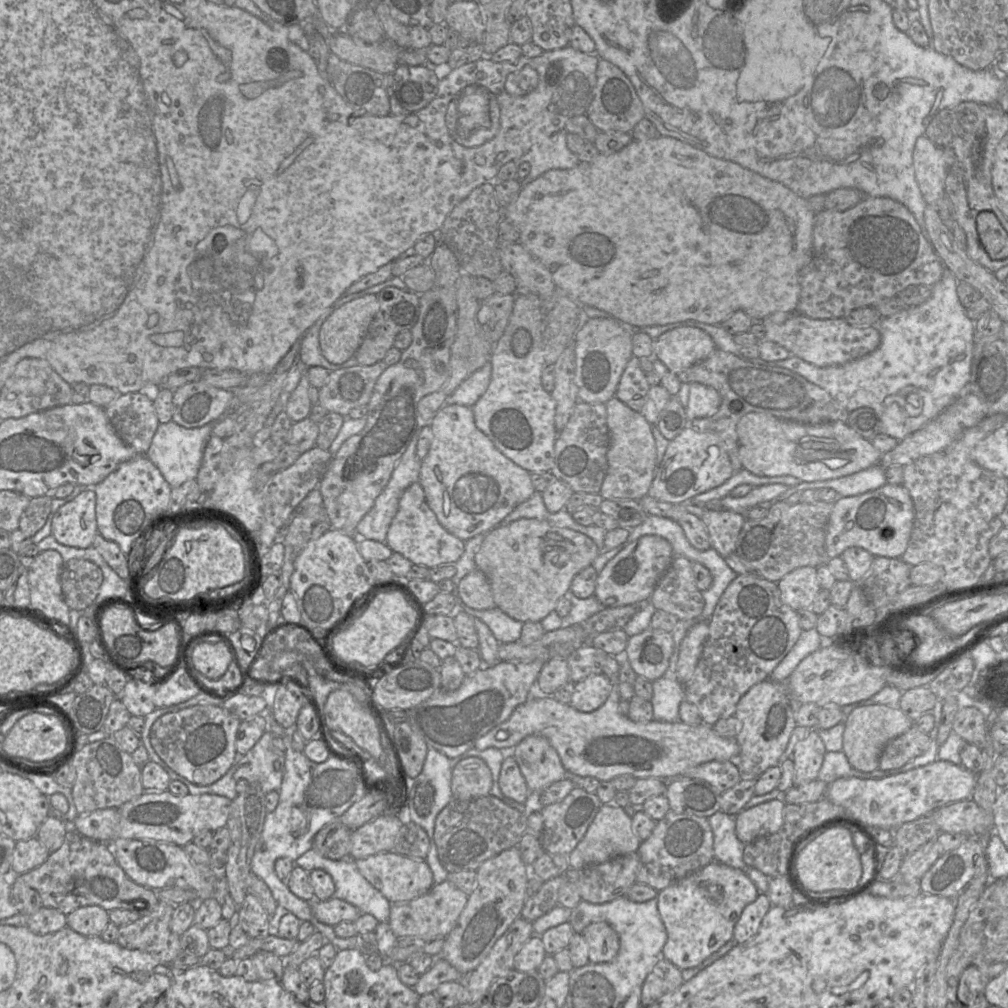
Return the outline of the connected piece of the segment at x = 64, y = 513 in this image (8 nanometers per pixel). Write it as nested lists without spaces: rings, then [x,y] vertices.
[[[92,489],[81,492],[54,514],[51,534],[62,545],[91,547],[97,533],[96,494]]]

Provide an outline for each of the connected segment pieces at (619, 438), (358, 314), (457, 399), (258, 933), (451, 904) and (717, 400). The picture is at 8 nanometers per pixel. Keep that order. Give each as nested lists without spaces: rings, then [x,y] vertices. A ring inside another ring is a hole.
[[[612,397],[605,405],[610,446],[607,453],[608,468],[599,493],[606,500],[639,501],[648,495],[656,474],[657,450],[651,429],[653,425],[617,397]]]
[[[370,294],[333,311],[320,329],[322,355],[332,364],[342,364],[353,357],[379,308],[377,295]]]
[[[488,361],[481,368],[468,376],[446,399],[446,404],[459,404],[472,407],[487,390],[492,373]]]
[[[248,893],[238,908],[234,923],[241,926],[250,938],[265,937],[269,935],[270,918],[259,899]]]
[[[448,880],[434,884],[426,894],[410,901],[391,905],[389,925],[397,937],[417,936],[424,939],[446,938],[468,902],[468,895]]]
[[[692,382],[689,384],[690,384],[689,402],[688,402],[688,406],[685,409],[686,409],[686,413],[687,413],[687,418],[689,420],[689,426],[690,426],[690,421],[693,419],[710,417],[710,416],[713,416],[714,414],[716,414],[722,403],[722,397],[719,394],[719,392],[711,386],[707,386],[707,385],[701,384],[699,382]]]

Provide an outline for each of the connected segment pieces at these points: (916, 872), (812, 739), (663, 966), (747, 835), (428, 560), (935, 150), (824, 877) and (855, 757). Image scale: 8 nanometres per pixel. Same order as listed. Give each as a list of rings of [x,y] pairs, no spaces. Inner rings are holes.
[[[936,839],[930,840],[910,856],[904,857],[899,874],[906,882],[919,882],[939,857],[939,844]]]
[[[810,729],[807,736],[794,747],[794,785],[799,786],[818,778],[826,748],[818,730]]]
[[[660,957],[643,983],[641,1007],[647,1007],[662,996],[675,991],[683,982],[681,970]]]
[[[772,799],[757,804],[736,815],[735,832],[743,844],[755,839],[776,833],[783,824],[785,803]]]
[[[419,481],[411,484],[401,495],[396,515],[386,535],[386,544],[412,564],[433,568],[443,564],[455,564],[462,556],[465,541],[455,537],[439,523],[435,513],[428,506]]]
[[[925,134],[916,140],[913,151],[915,177],[928,205],[936,206],[946,195],[945,180],[954,161],[951,149],[937,146]]]
[[[836,825],[823,831],[802,849],[796,869],[803,884],[813,891],[854,887],[861,879],[862,861],[851,829]]]
[[[882,704],[863,705],[855,708],[845,721],[843,749],[850,765],[861,772],[872,772],[879,768],[880,754],[893,738],[905,733],[914,722],[899,708]]]

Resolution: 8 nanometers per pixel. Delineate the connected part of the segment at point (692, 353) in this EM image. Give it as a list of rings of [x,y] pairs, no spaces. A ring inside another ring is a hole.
[[[679,327],[654,339],[654,358],[679,374],[717,349],[712,337],[697,327]]]

